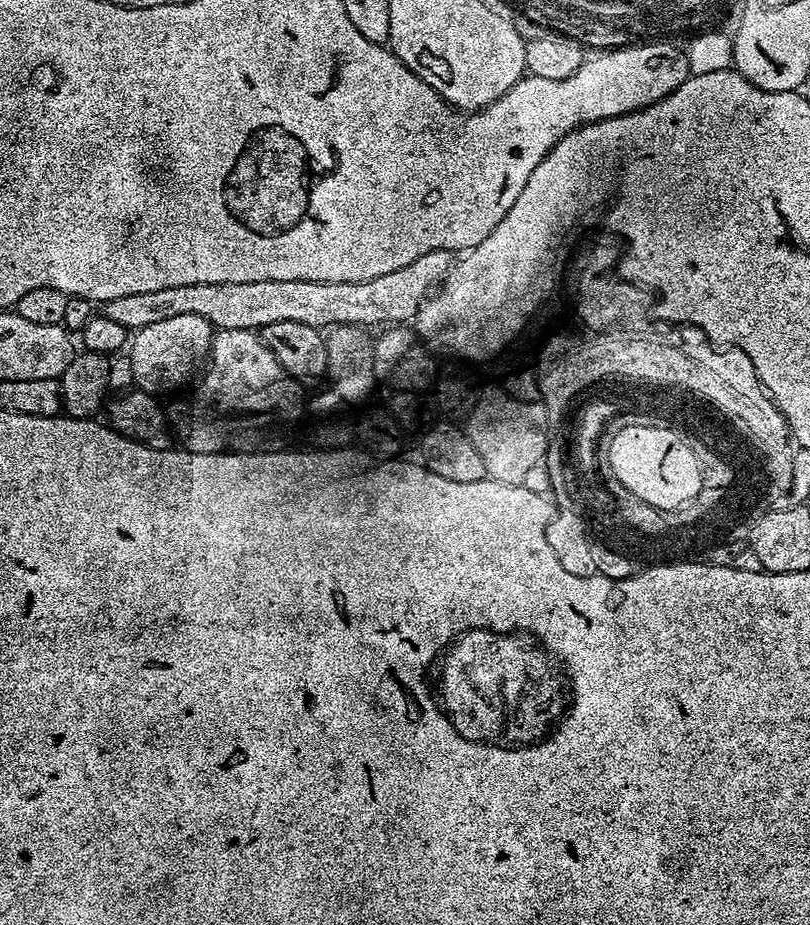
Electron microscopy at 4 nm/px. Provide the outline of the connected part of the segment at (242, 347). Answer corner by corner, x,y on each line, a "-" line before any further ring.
219,330
213,335
212,346
210,351
210,359
207,361
208,373
204,376
204,385
196,392
196,401
192,404
192,416
176,416
171,417
170,428
173,433
176,432
184,439
183,447
190,452
198,454
210,454
211,452
258,452
267,449
269,446
276,446
280,439
291,430
296,424
296,419
300,416
300,391
301,385
293,380
290,374
286,374
286,370
282,370
282,366
274,354
270,354
270,350
266,350
266,346
261,342
259,335
253,330

